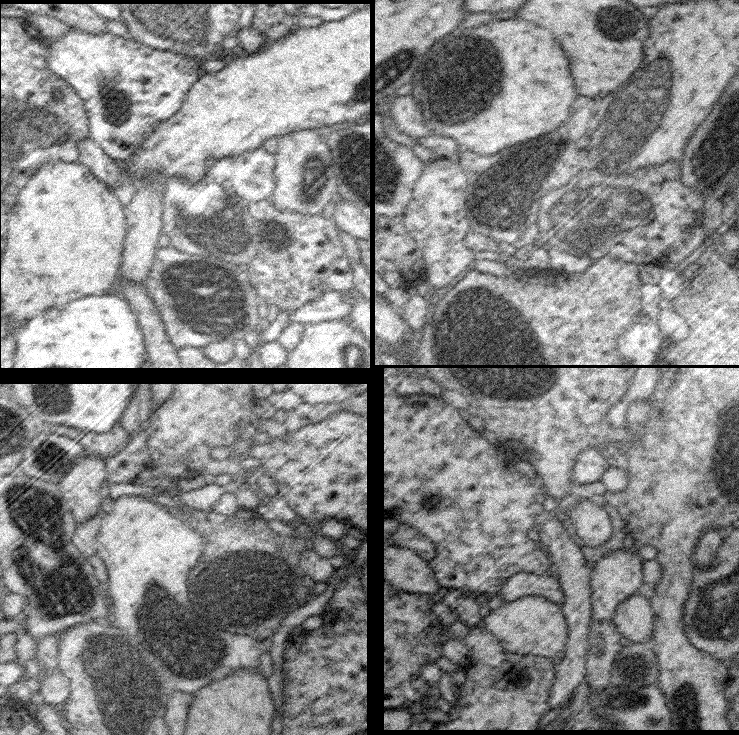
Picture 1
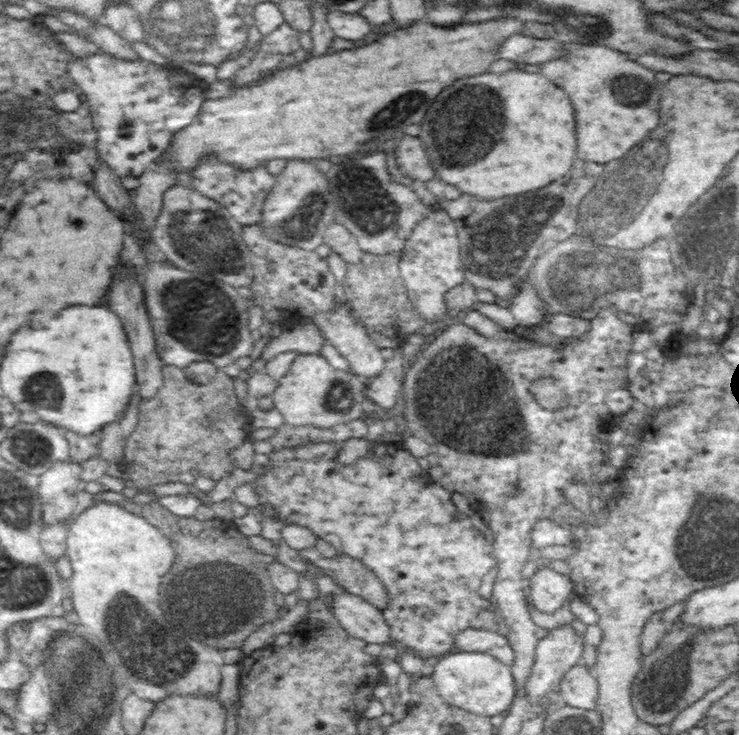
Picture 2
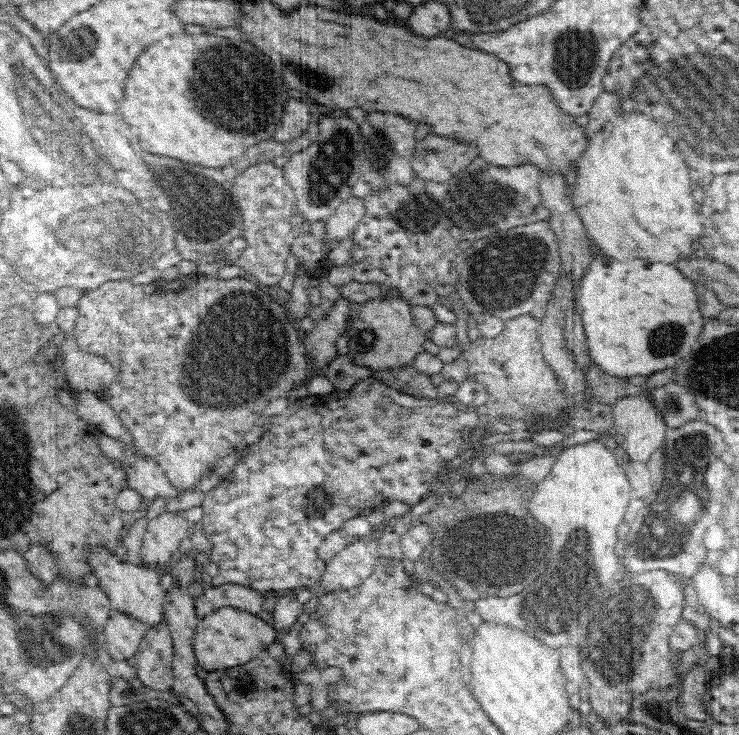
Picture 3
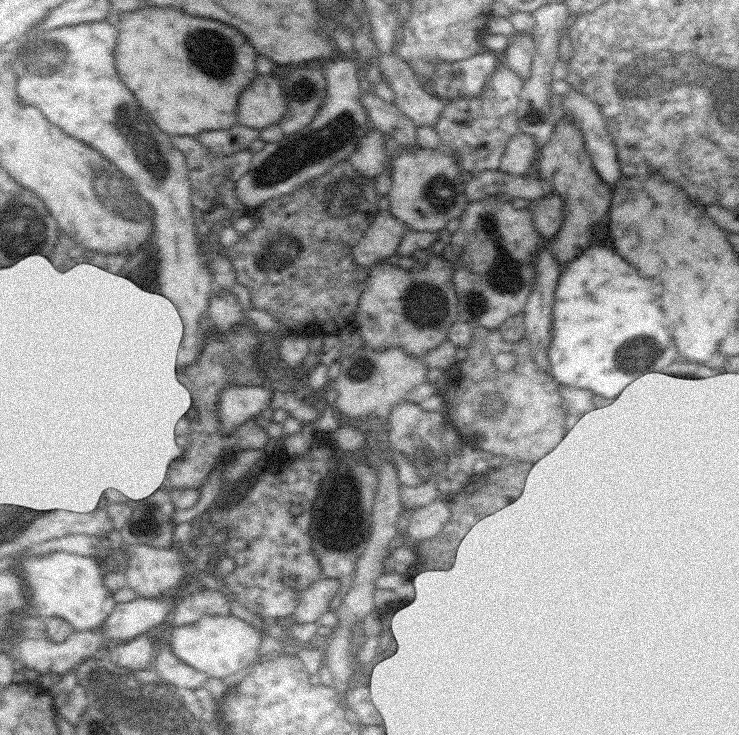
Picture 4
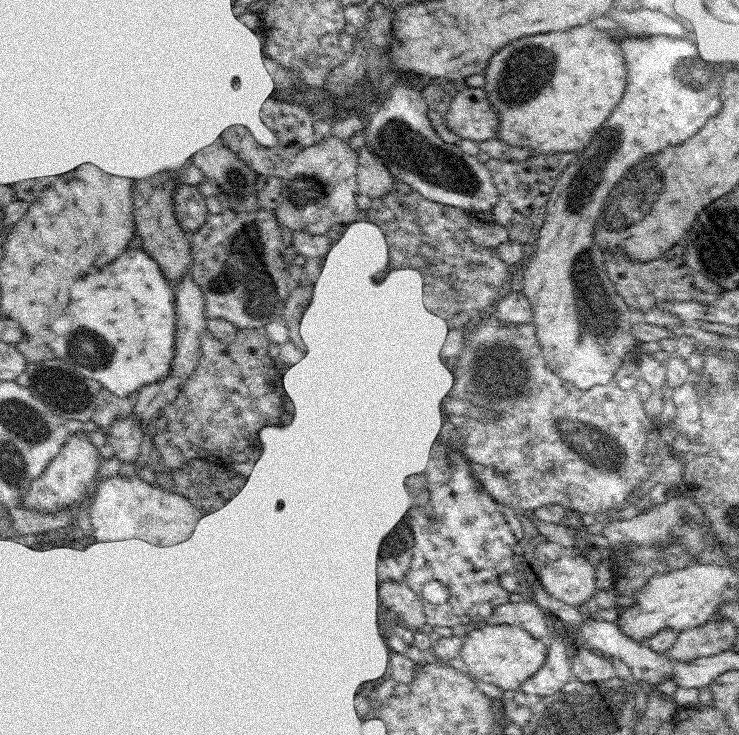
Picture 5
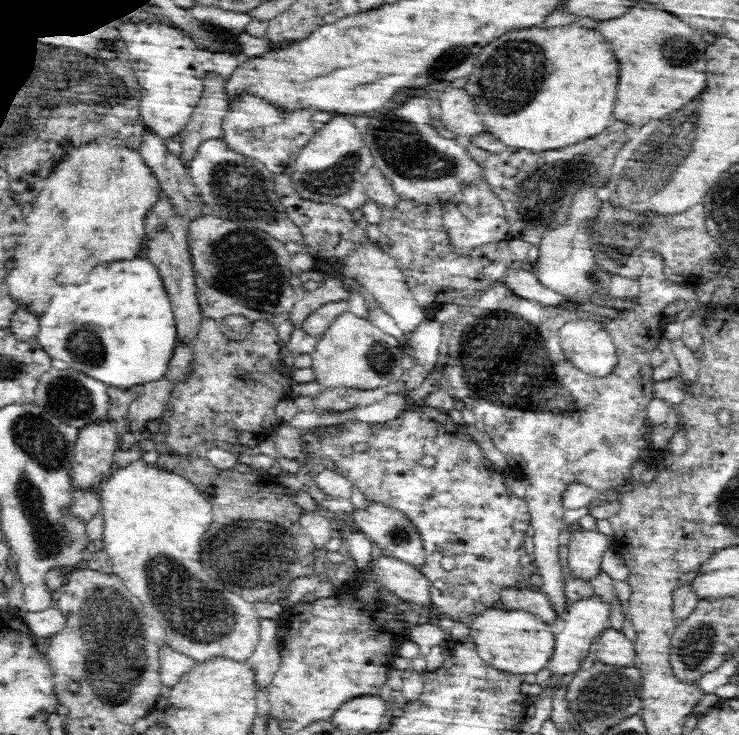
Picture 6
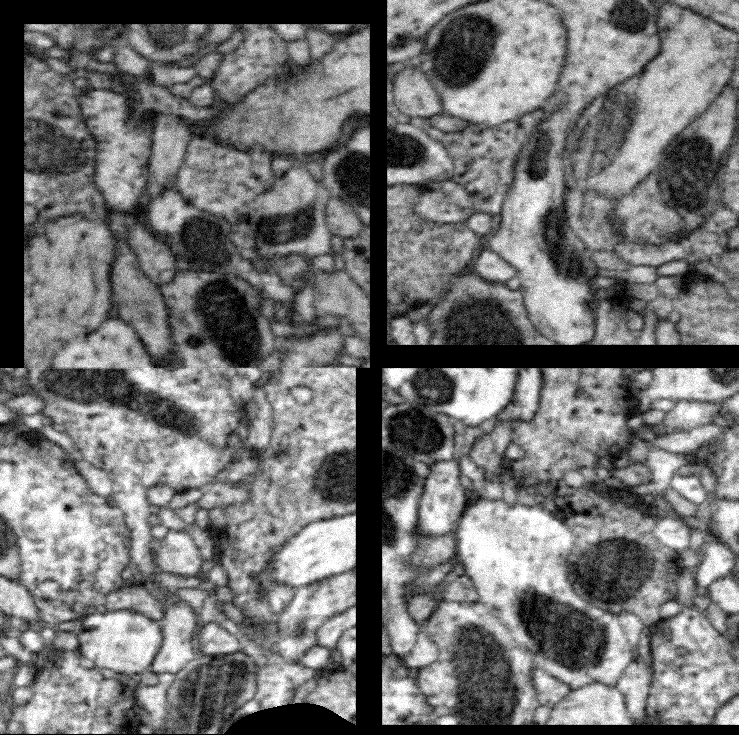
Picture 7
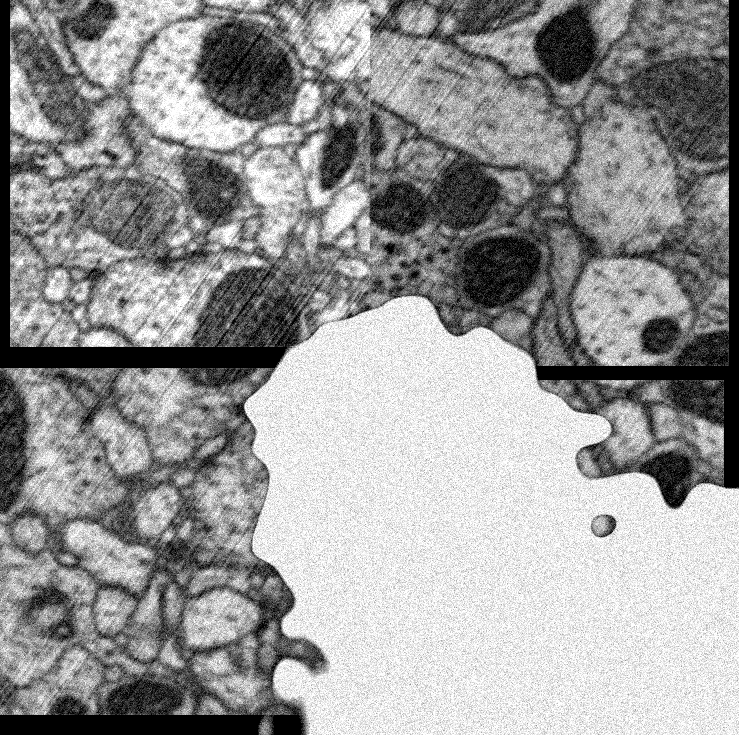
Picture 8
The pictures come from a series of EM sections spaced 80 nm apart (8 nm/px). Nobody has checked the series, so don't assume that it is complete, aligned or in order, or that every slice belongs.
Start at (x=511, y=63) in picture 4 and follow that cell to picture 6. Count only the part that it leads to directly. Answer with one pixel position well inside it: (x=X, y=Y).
(x=205, y=125)

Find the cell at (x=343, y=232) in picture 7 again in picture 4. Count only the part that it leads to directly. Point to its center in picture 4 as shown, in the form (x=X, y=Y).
(x=369, y=157)

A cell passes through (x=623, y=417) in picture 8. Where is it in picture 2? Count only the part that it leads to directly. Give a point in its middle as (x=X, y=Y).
(x=57, y=487)

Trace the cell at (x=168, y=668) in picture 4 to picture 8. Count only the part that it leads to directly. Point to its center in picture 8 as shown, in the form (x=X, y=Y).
(x=111, y=562)

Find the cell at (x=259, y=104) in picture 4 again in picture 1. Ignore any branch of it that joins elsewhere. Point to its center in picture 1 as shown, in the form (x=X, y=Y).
(x=406, y=110)

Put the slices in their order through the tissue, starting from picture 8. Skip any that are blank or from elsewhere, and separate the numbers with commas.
8, 3, 1, 2, 6, 7, 5, 4

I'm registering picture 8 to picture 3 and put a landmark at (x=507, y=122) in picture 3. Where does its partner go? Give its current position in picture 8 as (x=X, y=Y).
(x=497, y=120)

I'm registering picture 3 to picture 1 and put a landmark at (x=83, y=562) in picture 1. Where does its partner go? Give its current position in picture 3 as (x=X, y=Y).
(x=647, y=509)

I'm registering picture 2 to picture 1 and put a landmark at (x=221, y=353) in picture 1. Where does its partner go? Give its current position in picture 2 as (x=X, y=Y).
(x=206, y=374)

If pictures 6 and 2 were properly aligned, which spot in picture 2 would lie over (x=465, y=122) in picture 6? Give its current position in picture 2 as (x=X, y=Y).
(x=424, y=166)

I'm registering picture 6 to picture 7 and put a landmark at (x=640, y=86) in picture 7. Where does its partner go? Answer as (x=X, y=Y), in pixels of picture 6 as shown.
(x=688, y=124)

